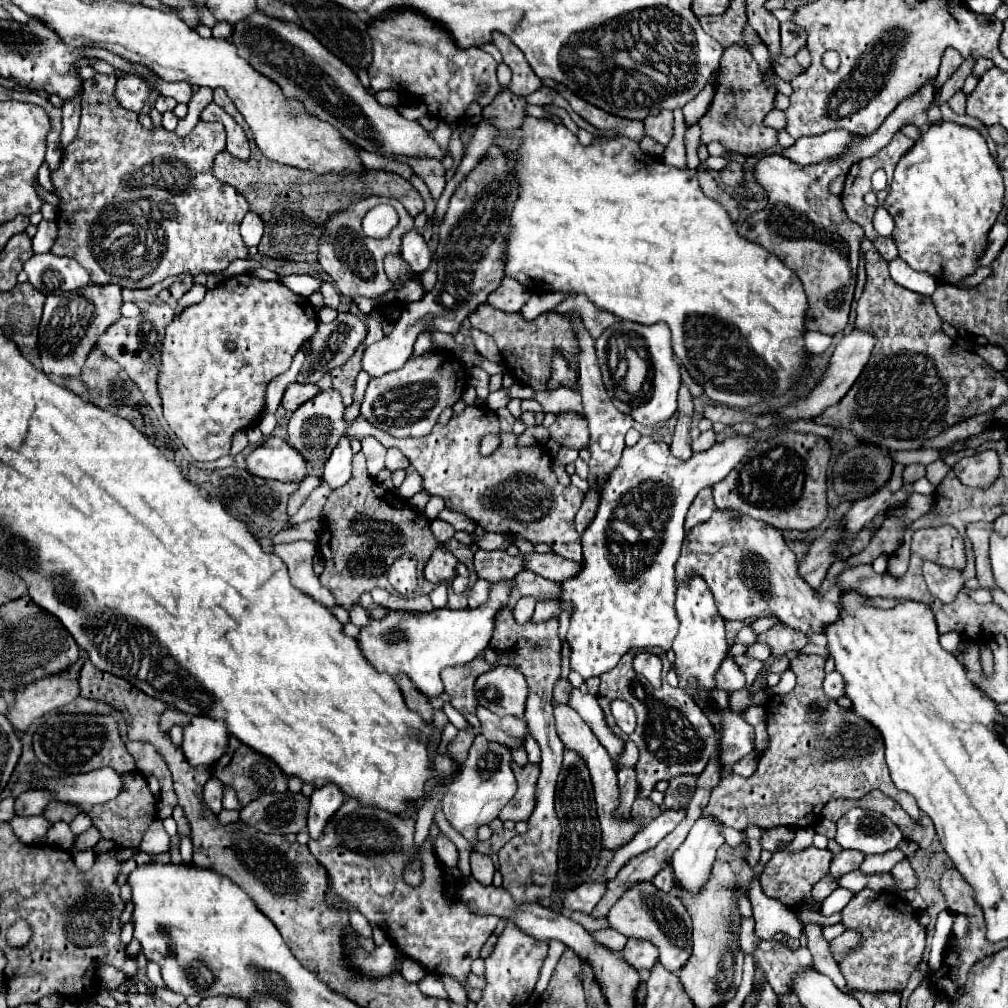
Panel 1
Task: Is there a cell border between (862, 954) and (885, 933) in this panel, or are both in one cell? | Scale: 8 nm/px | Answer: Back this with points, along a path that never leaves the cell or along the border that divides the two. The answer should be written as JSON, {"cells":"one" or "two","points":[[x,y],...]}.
{"cells":"one","points":[[873,942]]}

